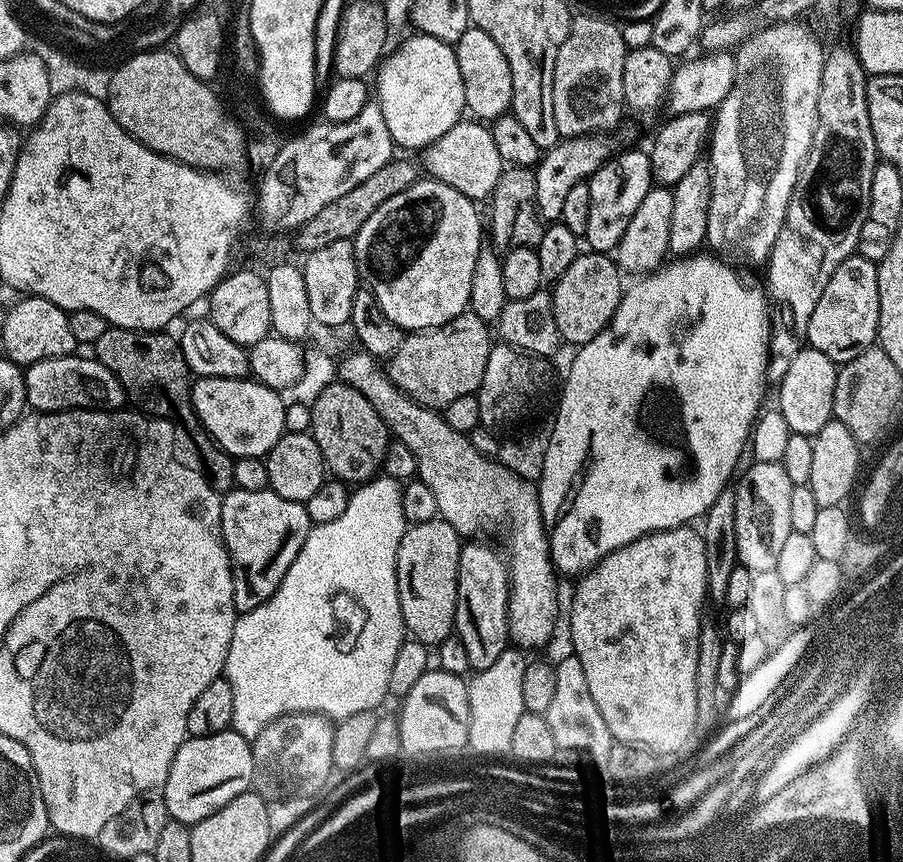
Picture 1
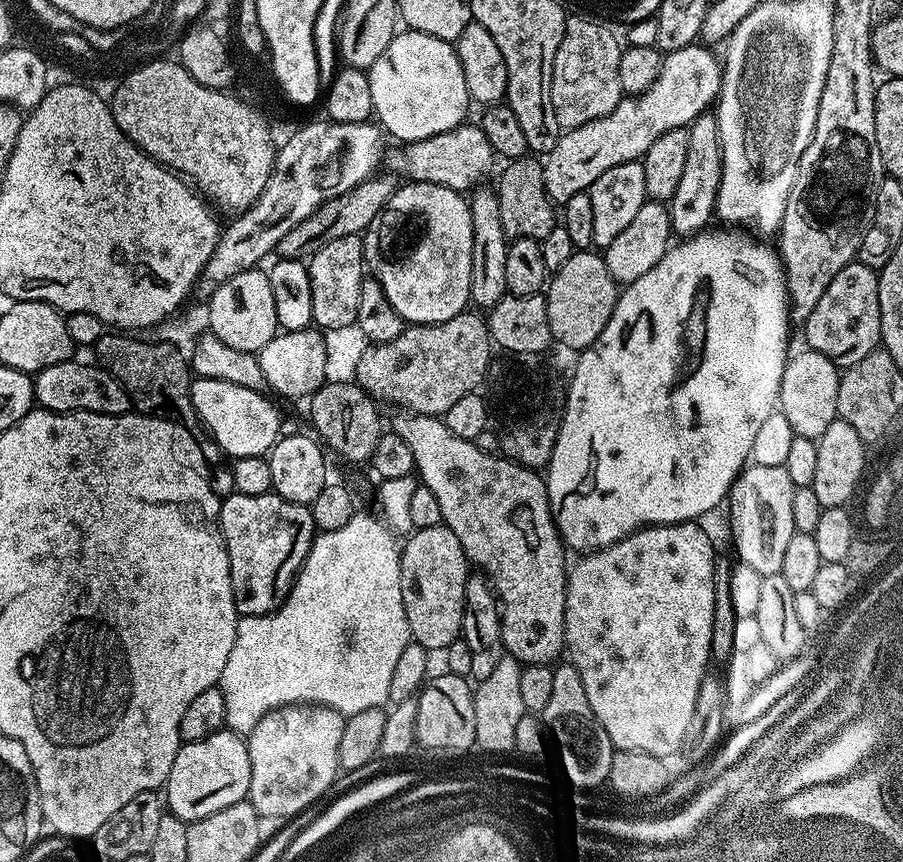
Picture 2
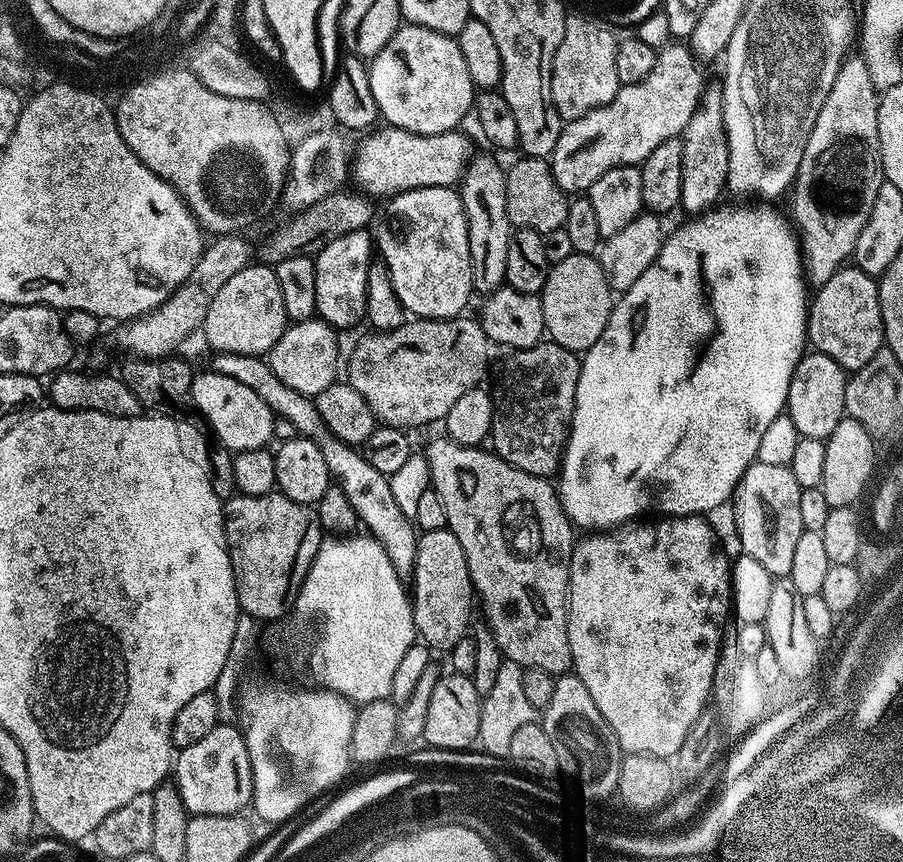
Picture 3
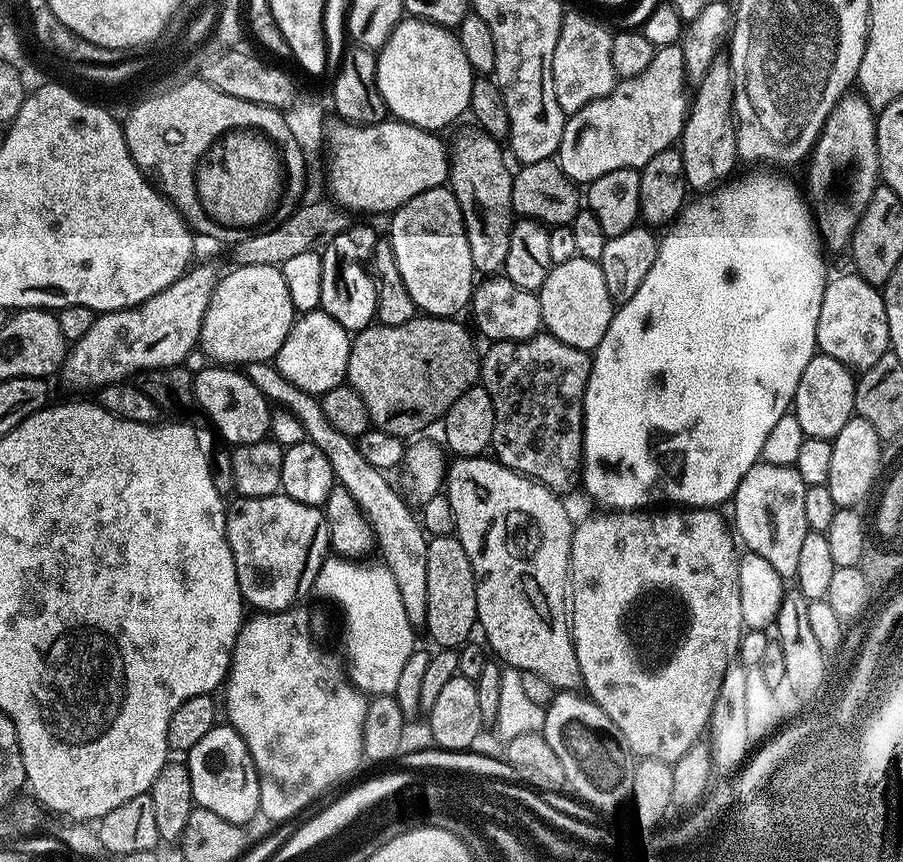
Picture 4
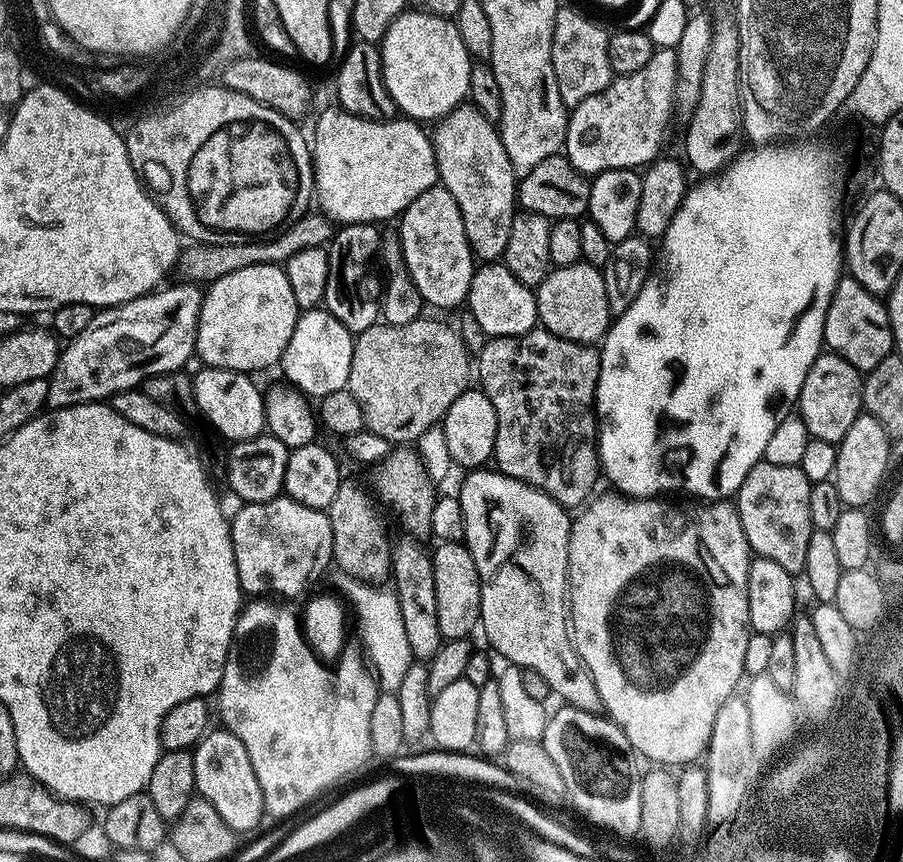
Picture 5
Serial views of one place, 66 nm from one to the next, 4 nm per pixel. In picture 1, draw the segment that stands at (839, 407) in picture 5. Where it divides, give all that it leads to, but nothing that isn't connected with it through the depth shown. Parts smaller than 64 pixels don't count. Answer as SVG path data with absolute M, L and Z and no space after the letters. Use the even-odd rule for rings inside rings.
M807 346L801 347L788 362L788 369L779 377L780 404L778 411L786 418L789 433L797 432L803 436L813 437L822 426L833 419L834 386L838 365L826 354Z

